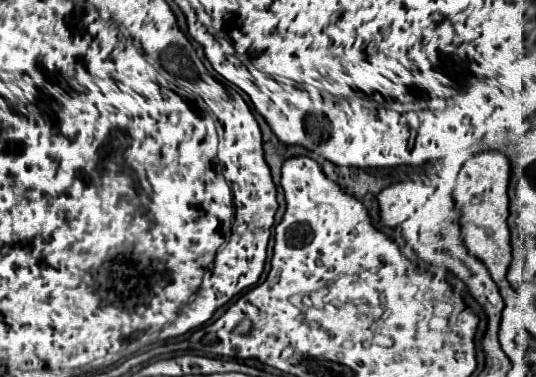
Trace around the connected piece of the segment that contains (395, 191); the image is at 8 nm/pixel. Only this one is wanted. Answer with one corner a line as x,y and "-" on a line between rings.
400,182
392,184
378,194
380,204
380,224
394,228
402,224
424,200
426,186
420,182

